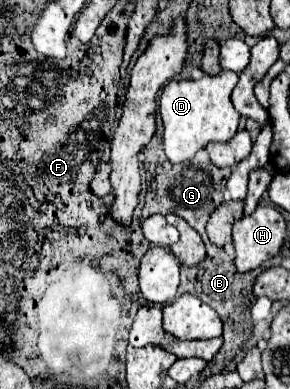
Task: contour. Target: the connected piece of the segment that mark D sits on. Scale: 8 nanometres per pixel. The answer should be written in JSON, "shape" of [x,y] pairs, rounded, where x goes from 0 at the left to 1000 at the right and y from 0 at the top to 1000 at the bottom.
{"shape":[[[766,180],[697,206],[593,206],[552,247],[552,303],[566,319],[566,386],[586,416],[641,416],[724,365],[786,365],[821,339],[828,293],[807,283],[793,242],[821,216],[821,190]]]}

